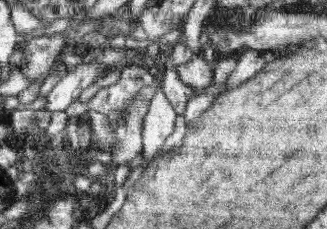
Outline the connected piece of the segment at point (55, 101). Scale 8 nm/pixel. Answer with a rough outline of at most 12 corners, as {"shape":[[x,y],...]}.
{"shape":[[87,62],[48,93],[46,109],[65,111],[85,88],[109,73]]}

